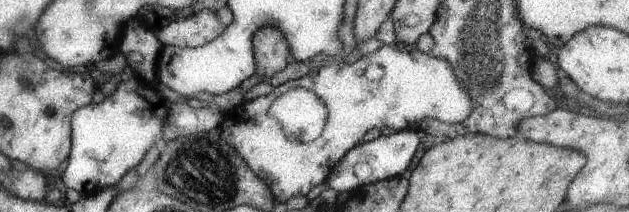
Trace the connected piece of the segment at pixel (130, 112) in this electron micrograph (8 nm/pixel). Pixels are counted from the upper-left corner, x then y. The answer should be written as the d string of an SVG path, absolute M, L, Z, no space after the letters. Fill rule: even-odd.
M128 72L114 91L100 103L77 108L70 119L71 141L61 181L81 195L112 187L130 168L135 168L150 146L159 146L168 105L157 98L138 77Z

